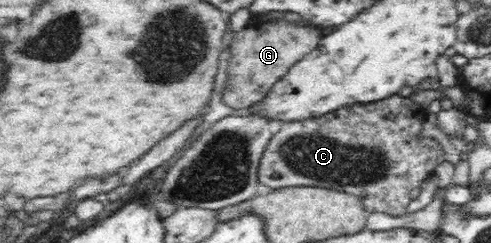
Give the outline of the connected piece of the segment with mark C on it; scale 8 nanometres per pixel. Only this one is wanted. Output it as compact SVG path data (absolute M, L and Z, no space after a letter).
M393 95L377 103L343 109L341 113L333 113L333 117L325 117L321 121L309 121L305 125L280 124L261 152L256 171L258 185L269 191L299 185L336 189L359 197L369 214L403 216L405 208L413 201L413 192L421 189L429 177L433 178L436 169L449 161L445 145L429 137L429 133L421 133L426 118L425 105L410 97Z

